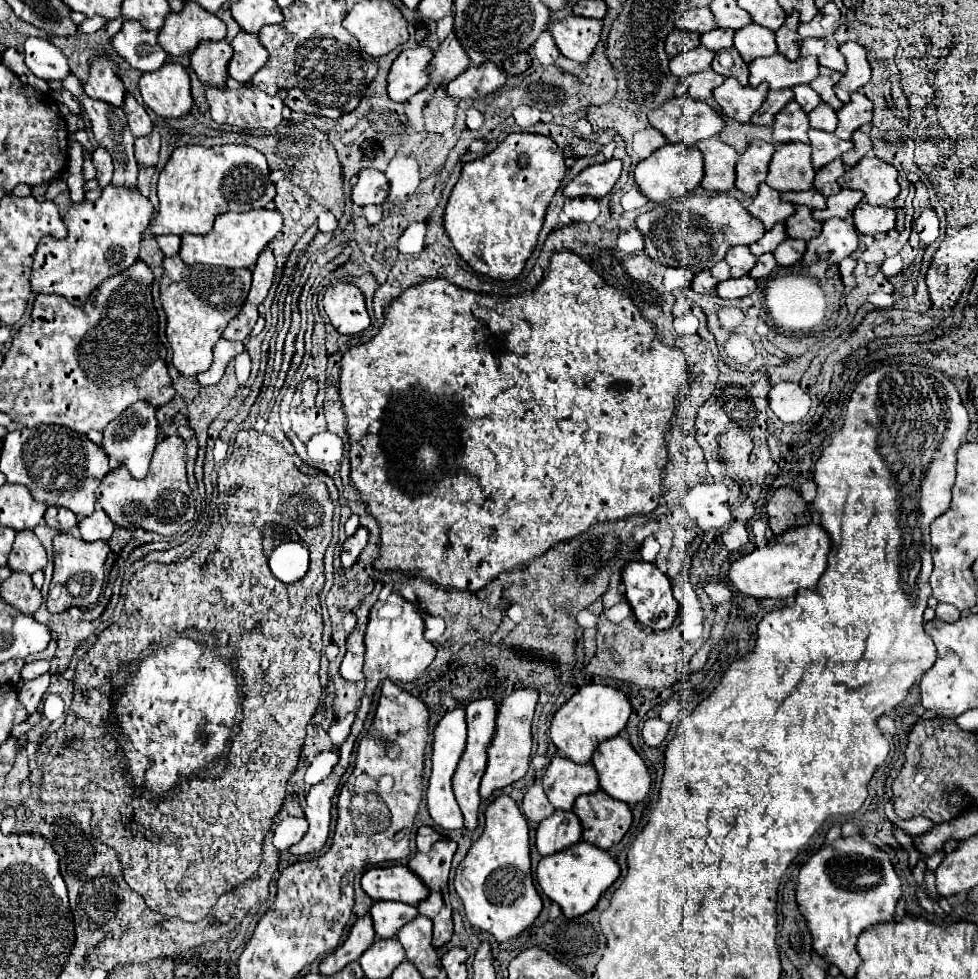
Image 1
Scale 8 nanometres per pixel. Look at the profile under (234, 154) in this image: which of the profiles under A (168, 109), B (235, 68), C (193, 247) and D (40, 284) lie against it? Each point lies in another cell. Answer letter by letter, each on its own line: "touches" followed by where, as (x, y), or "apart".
A: apart
B: apart
C: touches (223, 213)
D: touches (144, 230)

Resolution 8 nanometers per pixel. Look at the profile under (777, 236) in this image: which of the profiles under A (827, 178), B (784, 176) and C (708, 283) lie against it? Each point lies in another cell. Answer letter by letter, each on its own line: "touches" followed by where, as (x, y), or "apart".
A: apart
B: apart
C: apart

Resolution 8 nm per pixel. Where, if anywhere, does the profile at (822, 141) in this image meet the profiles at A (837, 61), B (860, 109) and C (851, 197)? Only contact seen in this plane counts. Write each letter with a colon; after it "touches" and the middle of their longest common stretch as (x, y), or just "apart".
A: apart
B: touches (840, 137)
C: apart

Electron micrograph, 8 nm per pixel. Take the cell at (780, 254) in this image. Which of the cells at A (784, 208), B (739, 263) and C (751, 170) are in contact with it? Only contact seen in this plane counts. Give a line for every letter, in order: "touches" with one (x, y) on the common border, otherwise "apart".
A: apart
B: apart
C: apart

